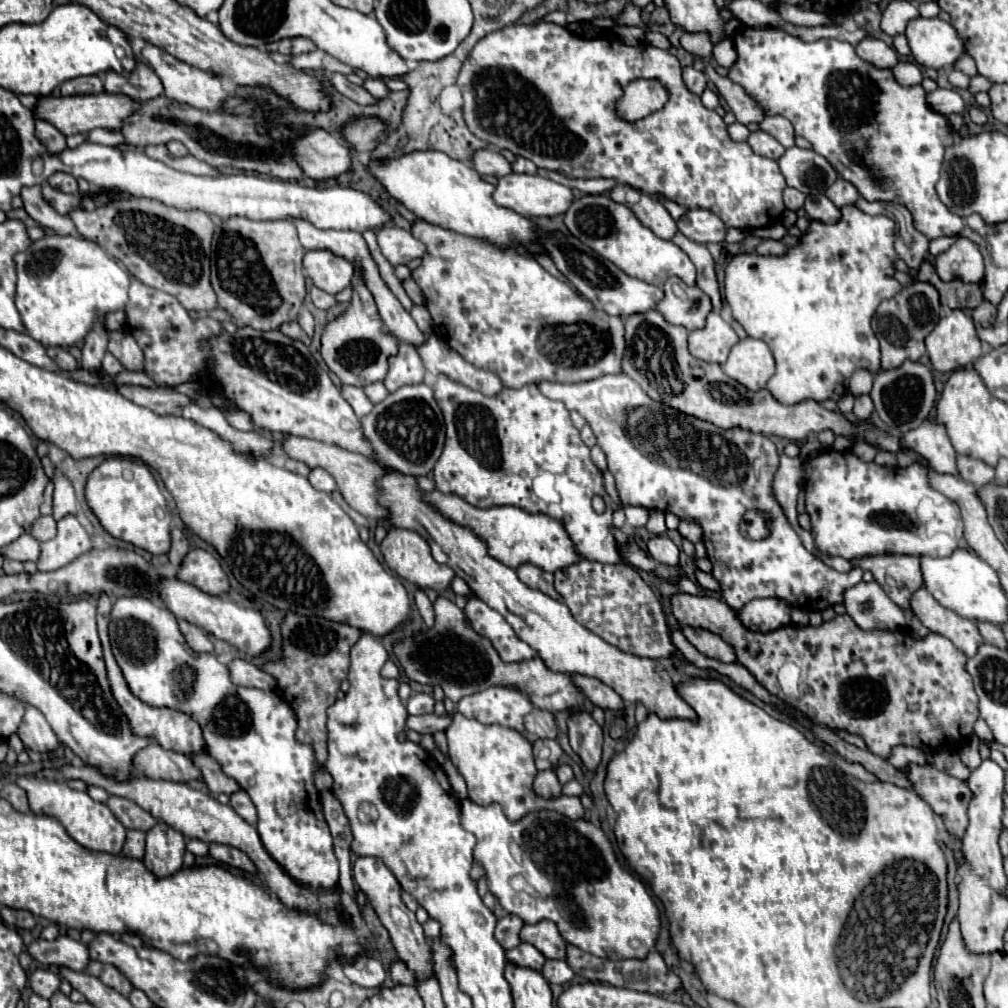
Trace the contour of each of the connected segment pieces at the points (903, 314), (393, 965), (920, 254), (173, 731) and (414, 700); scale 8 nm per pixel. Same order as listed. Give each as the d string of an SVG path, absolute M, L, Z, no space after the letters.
M912 282L910 286L902 288L896 296L884 300L874 318L872 328L874 334L880 340L880 352L882 352L882 368L890 370L900 366L904 360L916 362L924 352L924 338L934 330L940 314L940 296L938 290L928 282Z
M400 958L390 962L390 976L396 984L416 986L416 982L412 982L412 974L408 974L408 966L404 966L404 962L400 962Z
M858 198L856 206L862 212L866 212L866 214L884 214L884 216L890 216L896 222L896 230L898 230L898 240L894 244L898 256L910 268L920 268L922 260L928 254L930 240L922 232L918 232L914 228L912 214L904 206L894 204L894 202L868 202L864 198Z
M102 594L100 600L98 600L98 632L100 632L100 640L102 640L102 648L104 648L104 660L106 660L106 668L108 668L108 682L110 682L110 688L112 688L112 694L114 694L116 702L120 704L120 708L124 710L124 714L130 720L132 732L136 736L150 736L150 738L154 738L166 750L174 750L174 752L182 752L182 754L204 754L206 752L204 734L200 730L200 724L190 714L184 714L184 712L172 710L172 708L150 706L150 704L142 702L140 698L136 698L130 692L130 688L128 688L128 684L126 684L126 680L122 676L122 670L120 670L120 666L114 660L112 648L110 648L110 640L108 640L110 608L112 608L112 600L106 594Z
M416 692L408 698L408 714L432 714L434 712L434 698L430 694L422 694L422 692Z

